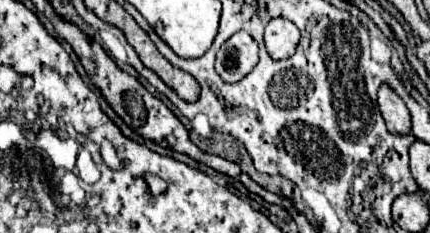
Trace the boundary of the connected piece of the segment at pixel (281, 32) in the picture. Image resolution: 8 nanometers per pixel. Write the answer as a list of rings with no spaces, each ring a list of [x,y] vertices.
[[[273,18],[265,26],[265,46],[273,60],[287,60],[295,54],[299,44],[299,30],[291,20]]]

